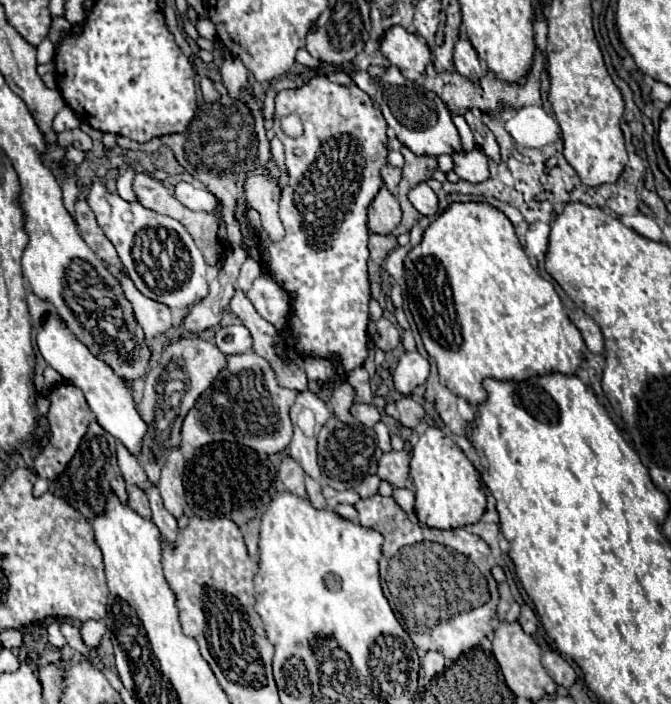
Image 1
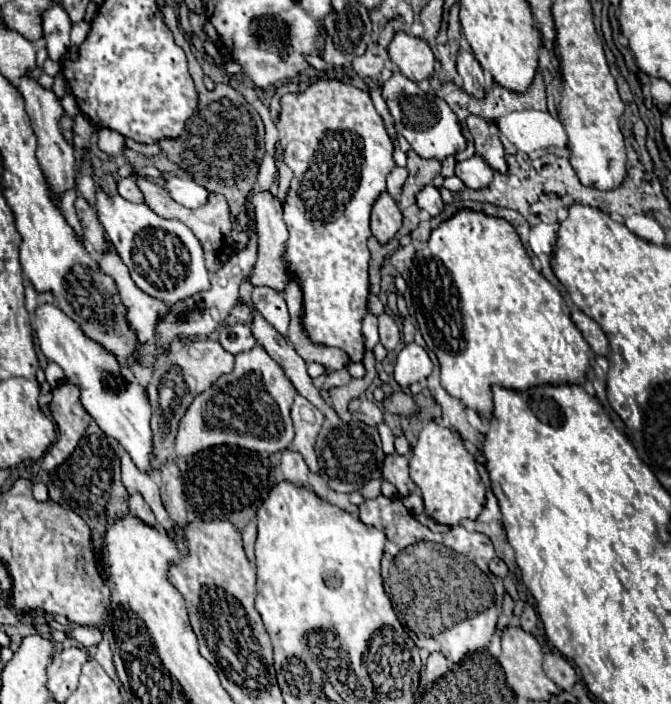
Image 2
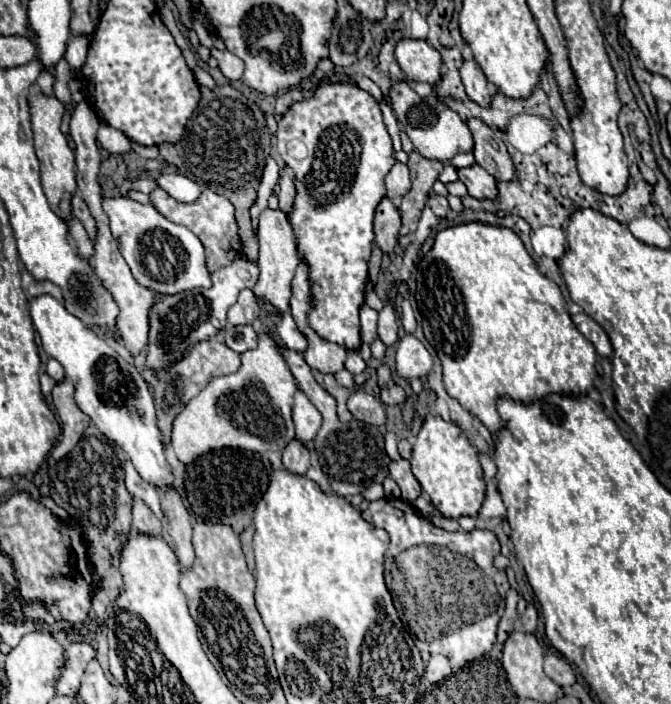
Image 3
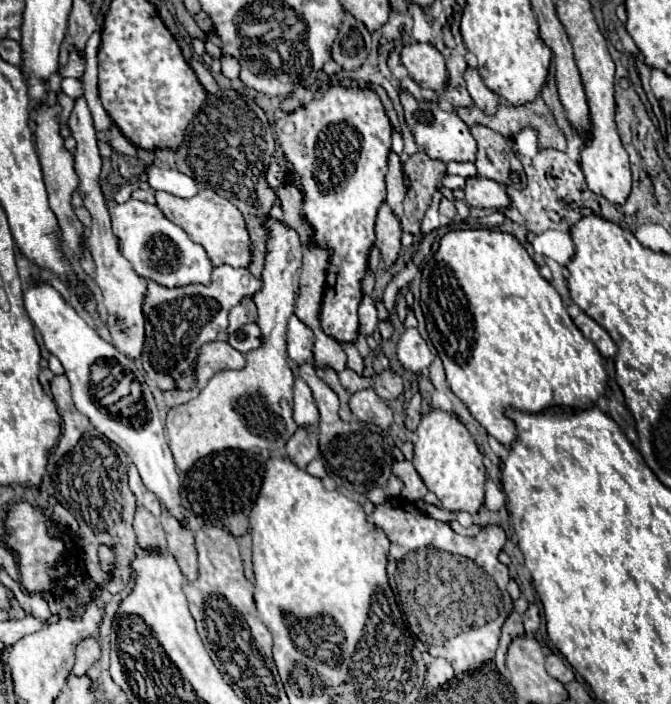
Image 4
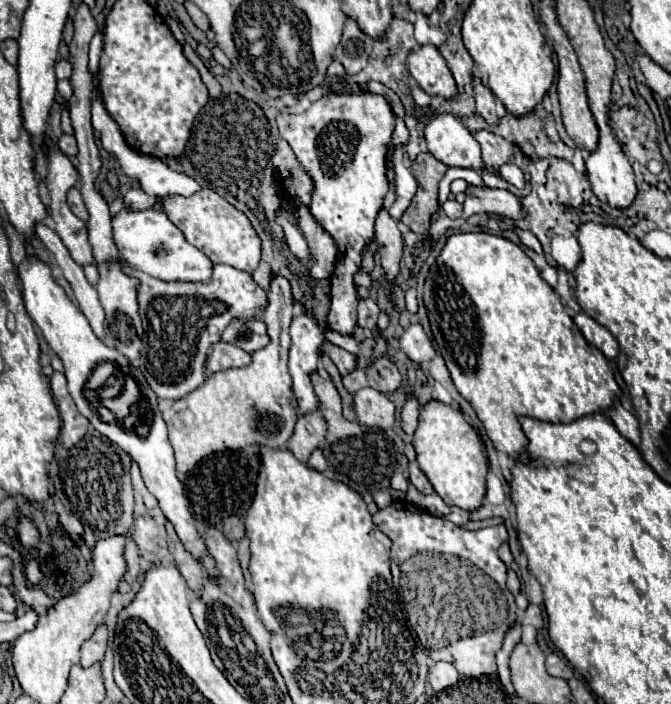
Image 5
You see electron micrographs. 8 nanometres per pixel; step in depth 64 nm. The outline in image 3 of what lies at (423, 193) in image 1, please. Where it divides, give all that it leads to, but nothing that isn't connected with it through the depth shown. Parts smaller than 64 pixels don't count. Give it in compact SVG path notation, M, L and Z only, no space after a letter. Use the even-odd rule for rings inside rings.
M430 194L428 196L428 202L426 202L430 208L432 208L432 212L436 214L436 216L446 216L448 214L448 210L450 210L450 206L448 206L448 202L446 202L446 198L444 196L440 196L440 194Z

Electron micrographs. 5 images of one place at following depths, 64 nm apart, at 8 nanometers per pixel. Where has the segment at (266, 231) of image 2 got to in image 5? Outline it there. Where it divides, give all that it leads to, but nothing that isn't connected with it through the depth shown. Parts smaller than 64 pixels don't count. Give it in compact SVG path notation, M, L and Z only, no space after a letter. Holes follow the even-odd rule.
M272 274L266 292L266 306L260 320L266 324L270 342L262 350L252 352L252 362L244 368L230 368L212 374L202 386L188 396L176 400L164 410L168 440L176 454L176 470L188 472L204 456L220 450L238 450L246 446L268 446L284 450L298 420L296 400L292 394L292 378L288 372L288 326L294 316L292 286L282 274Z

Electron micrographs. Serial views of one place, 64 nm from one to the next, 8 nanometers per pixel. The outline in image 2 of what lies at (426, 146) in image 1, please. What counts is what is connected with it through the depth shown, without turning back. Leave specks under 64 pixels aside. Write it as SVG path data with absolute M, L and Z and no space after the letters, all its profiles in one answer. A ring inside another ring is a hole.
M398 70L392 74L390 80L382 84L382 96L386 100L388 112L394 118L396 132L408 140L408 144L418 156L444 160L446 156L454 156L456 152L466 148L466 140L460 132L460 122L456 114L450 110L450 106L444 100L440 100L436 94L422 92L420 96L420 86L404 78Z

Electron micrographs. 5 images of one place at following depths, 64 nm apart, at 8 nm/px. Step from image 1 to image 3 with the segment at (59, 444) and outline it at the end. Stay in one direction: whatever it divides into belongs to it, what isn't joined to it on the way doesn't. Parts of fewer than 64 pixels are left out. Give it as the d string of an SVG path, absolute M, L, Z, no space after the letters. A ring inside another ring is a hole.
M62 380L54 386L52 404L60 418L62 434L60 434L60 440L56 442L54 450L50 452L50 458L62 460L78 444L78 440L80 440L84 428L90 424L90 420L84 412L80 412L78 404L74 400L74 384L68 380Z

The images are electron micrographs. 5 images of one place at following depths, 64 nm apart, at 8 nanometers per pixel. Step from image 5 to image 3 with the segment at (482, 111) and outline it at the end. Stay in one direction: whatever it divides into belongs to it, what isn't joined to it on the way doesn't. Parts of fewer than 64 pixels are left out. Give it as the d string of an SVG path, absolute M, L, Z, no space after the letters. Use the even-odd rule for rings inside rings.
M464 60L462 68L460 68L460 78L462 78L462 84L464 84L470 100L474 100L480 106L490 104L492 92L488 88L488 80L474 60Z

